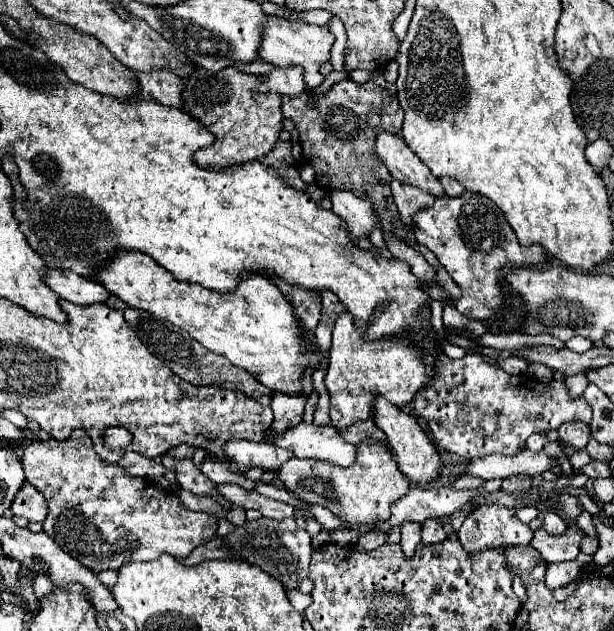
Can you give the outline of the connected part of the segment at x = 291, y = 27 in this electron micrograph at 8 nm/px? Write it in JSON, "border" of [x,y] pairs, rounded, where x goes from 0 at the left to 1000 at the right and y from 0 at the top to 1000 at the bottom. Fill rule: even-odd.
{"border":[[[440,27],[430,52],[427,52],[427,74],[423,74],[423,94],[463,106],[463,103],[489,103],[495,106],[495,128],[505,141],[515,141],[528,132],[528,119],[521,116],[521,106],[537,97],[537,78],[544,68],[544,55],[534,49],[534,43],[521,40],[502,40],[492,33],[469,33],[469,30],[450,30]]]}

